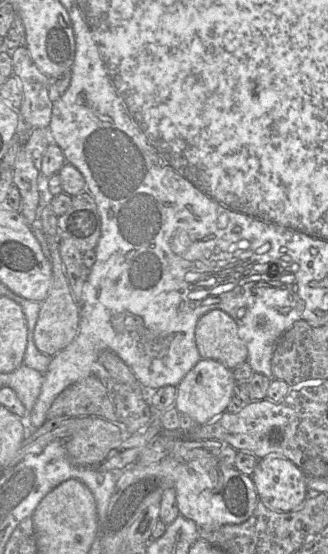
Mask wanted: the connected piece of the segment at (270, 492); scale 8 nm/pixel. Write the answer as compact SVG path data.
M278 454L259 459L251 478L259 500L272 510L293 511L307 498L307 476L298 466Z

